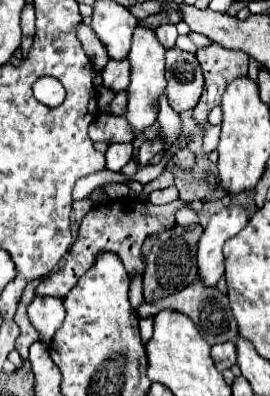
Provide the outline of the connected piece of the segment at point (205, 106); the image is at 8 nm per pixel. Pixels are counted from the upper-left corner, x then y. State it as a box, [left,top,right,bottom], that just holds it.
[194,44,248,124]

